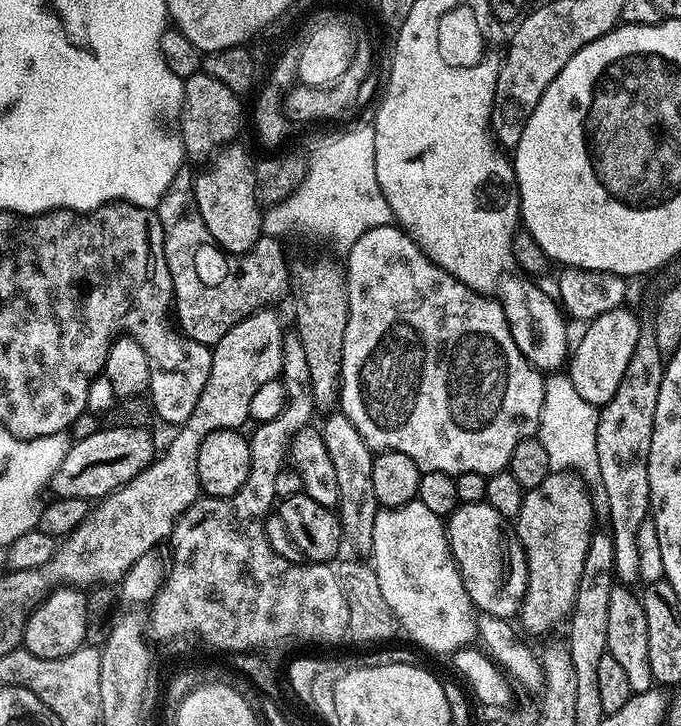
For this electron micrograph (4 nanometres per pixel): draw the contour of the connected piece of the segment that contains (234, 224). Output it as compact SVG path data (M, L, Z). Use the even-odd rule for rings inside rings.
M233 142L217 151L201 172L194 176L192 189L198 202L198 214L206 222L206 230L225 252L240 256L249 252L262 235L262 201L258 195L258 178L252 173L248 156Z

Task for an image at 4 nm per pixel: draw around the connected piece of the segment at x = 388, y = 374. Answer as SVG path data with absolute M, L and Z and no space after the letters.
M395 223L383 224L374 230L366 230L366 234L362 234L362 238L358 238L358 242L354 242L351 248L347 249L346 256L346 271L348 279L349 292L349 320L346 322L345 330L345 344L342 346L342 364L341 364L341 378L339 390L339 411L354 424L358 433L367 442L369 447L376 452L397 452L398 454L407 454L408 457L414 458L416 465L420 467L421 472L448 472L452 476L457 476L463 472L473 472L474 474L482 474L483 476L493 476L495 472L505 471L510 462L510 454L514 454L514 446L518 446L518 442L522 442L526 438L536 436L540 427L540 415L542 414L542 398L544 397L544 381L545 377L542 375L540 369L533 368L530 361L518 350L518 342L514 342L514 334L510 334L510 326L506 322L506 314L504 313L504 305L499 300L493 298L491 295L484 295L481 292L475 292L470 286L466 286L451 276L449 272L442 269L413 242L412 237L404 231L403 228L397 226Z

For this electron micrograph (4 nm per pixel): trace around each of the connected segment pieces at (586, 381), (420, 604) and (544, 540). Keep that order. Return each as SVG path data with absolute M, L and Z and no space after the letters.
M621 306L614 310L606 310L606 314L587 321L585 328L588 329L581 334L577 344L575 341L571 349L566 375L574 382L574 390L578 390L578 394L582 394L586 402L603 406L610 402L610 398L614 398L618 386L622 386L622 374L626 374L630 358L634 358L642 325L628 306Z
M411 500L397 508L381 507L374 520L373 538L370 541L370 564L376 569L378 586L386 603L399 621L399 627L413 640L413 645L421 644L428 652L455 653L477 639L477 609L466 594L456 559L448 545L448 529L445 521L434 514L420 500Z
M553 472L546 478L546 482L542 482L539 490L525 491L522 510L518 510L514 521L516 537L520 540L528 567L526 594L518 613L518 621L520 620L521 624L519 627L525 633L533 632L536 636L558 627L560 623L561 627L571 617L574 598L578 594L578 582L582 578L582 562L586 562L586 550L594 531L589 489L580 482L572 484L572 480L573 477L567 473Z

